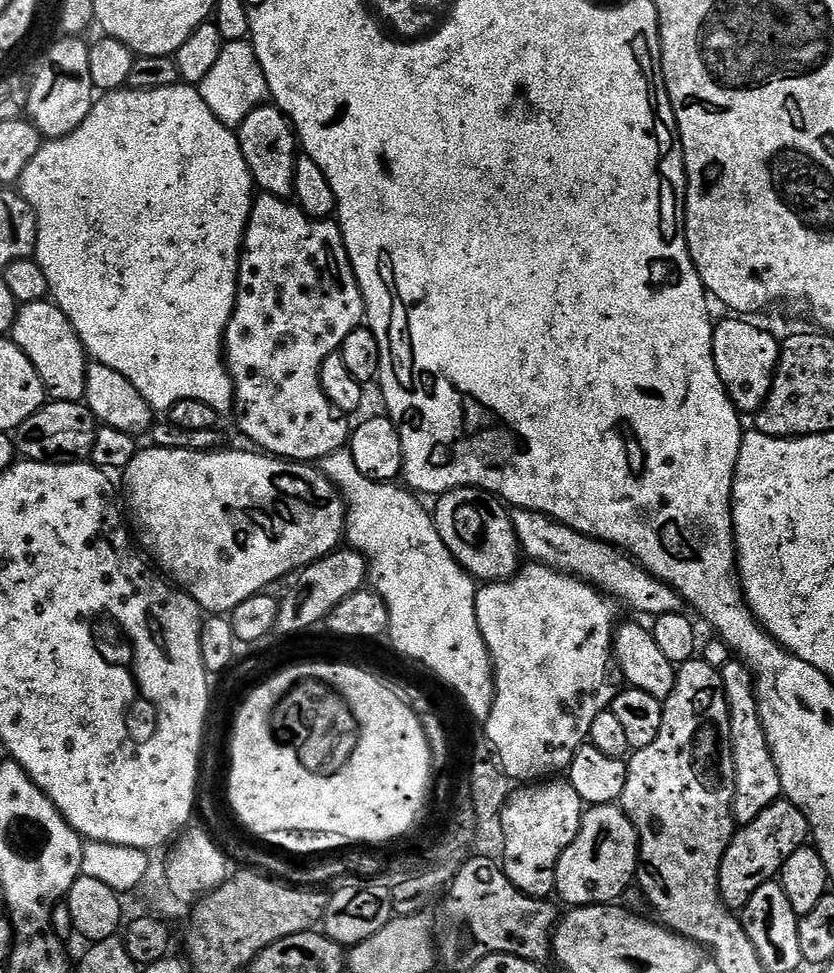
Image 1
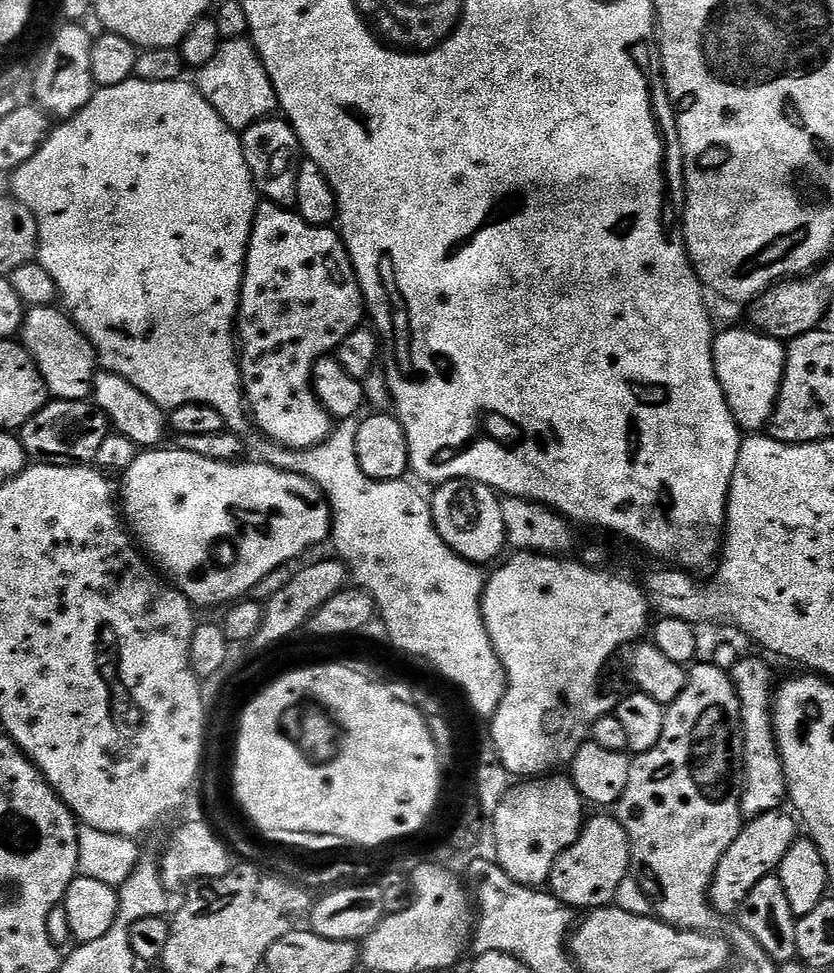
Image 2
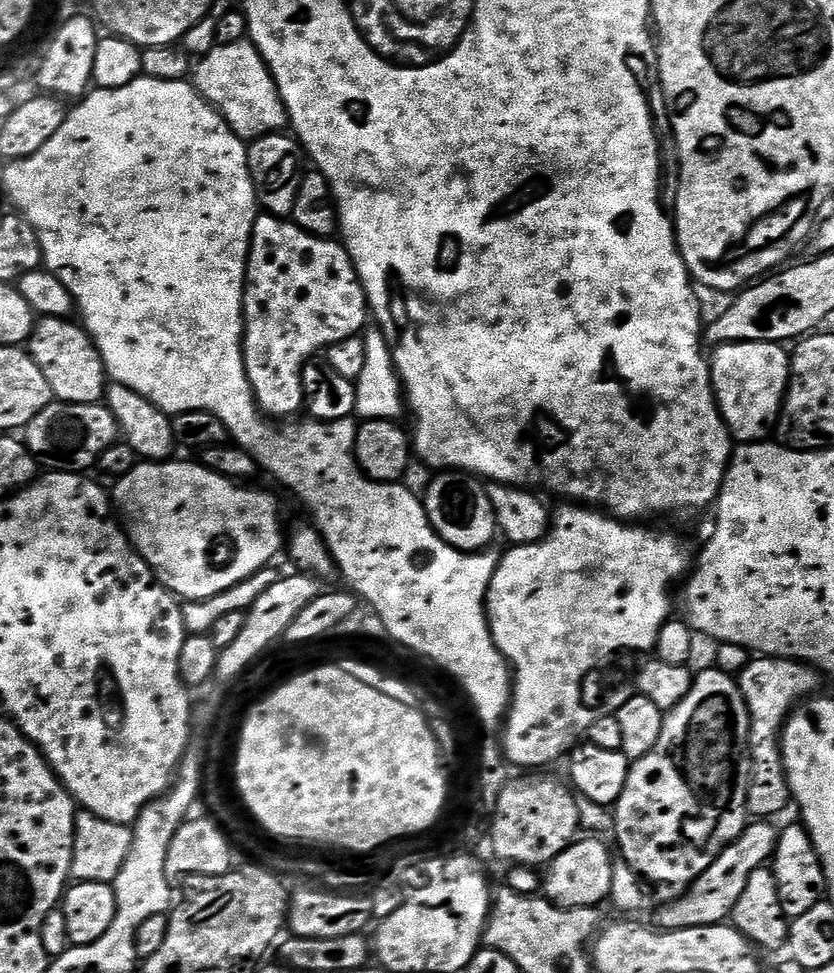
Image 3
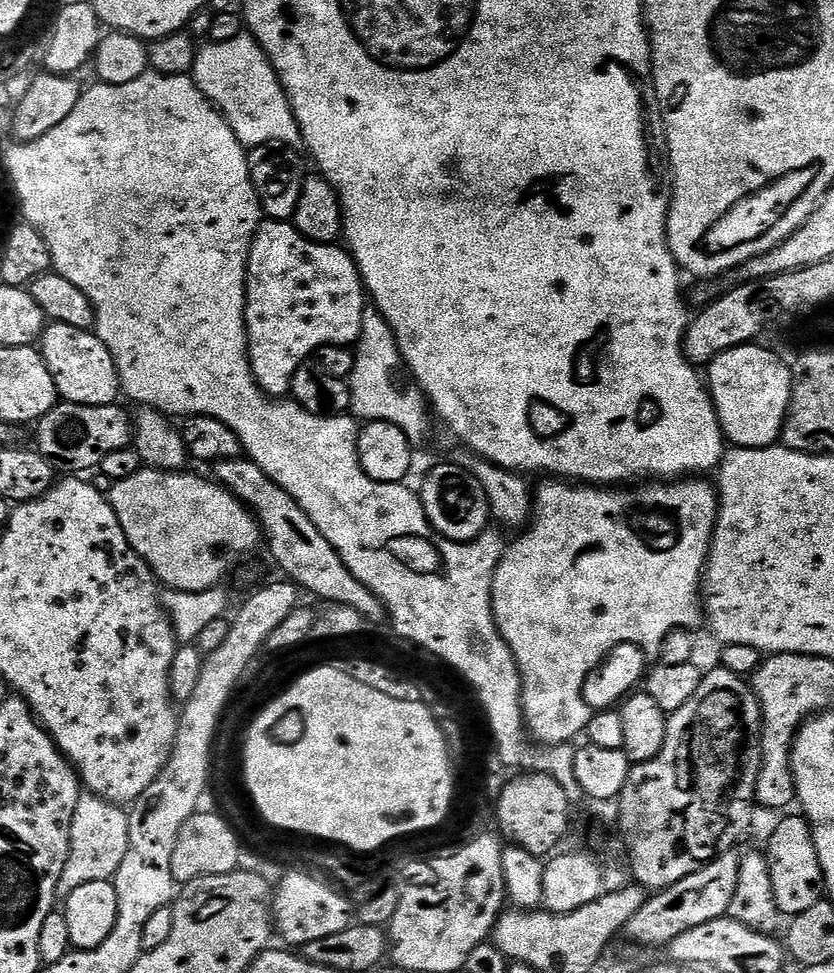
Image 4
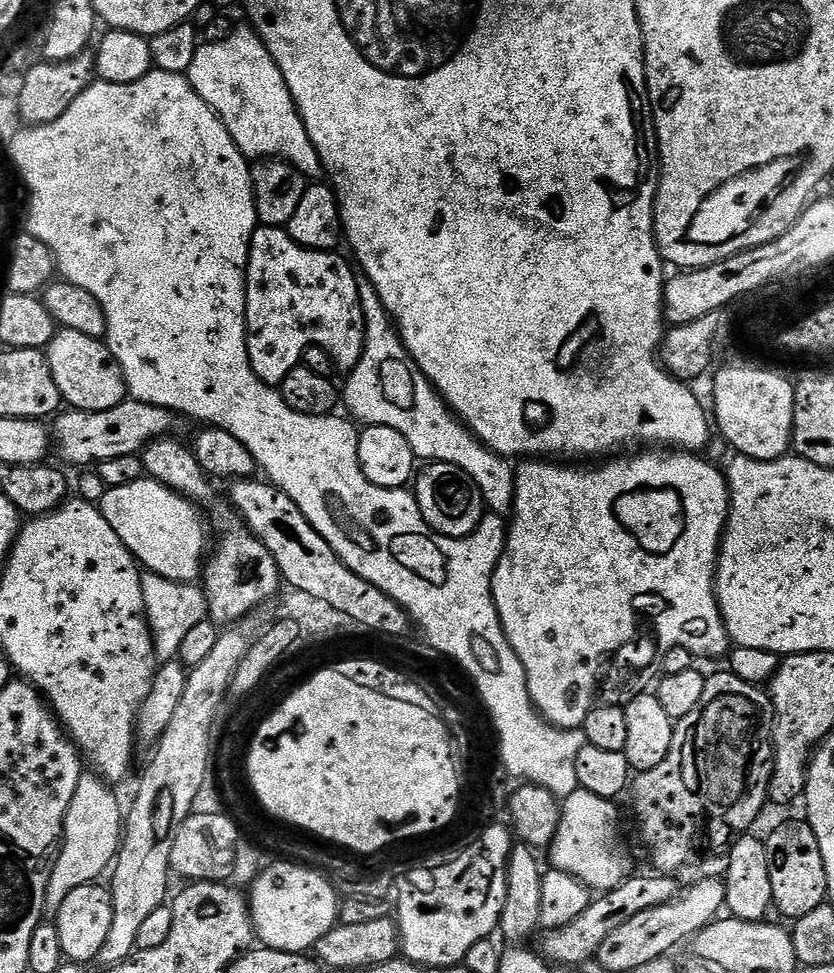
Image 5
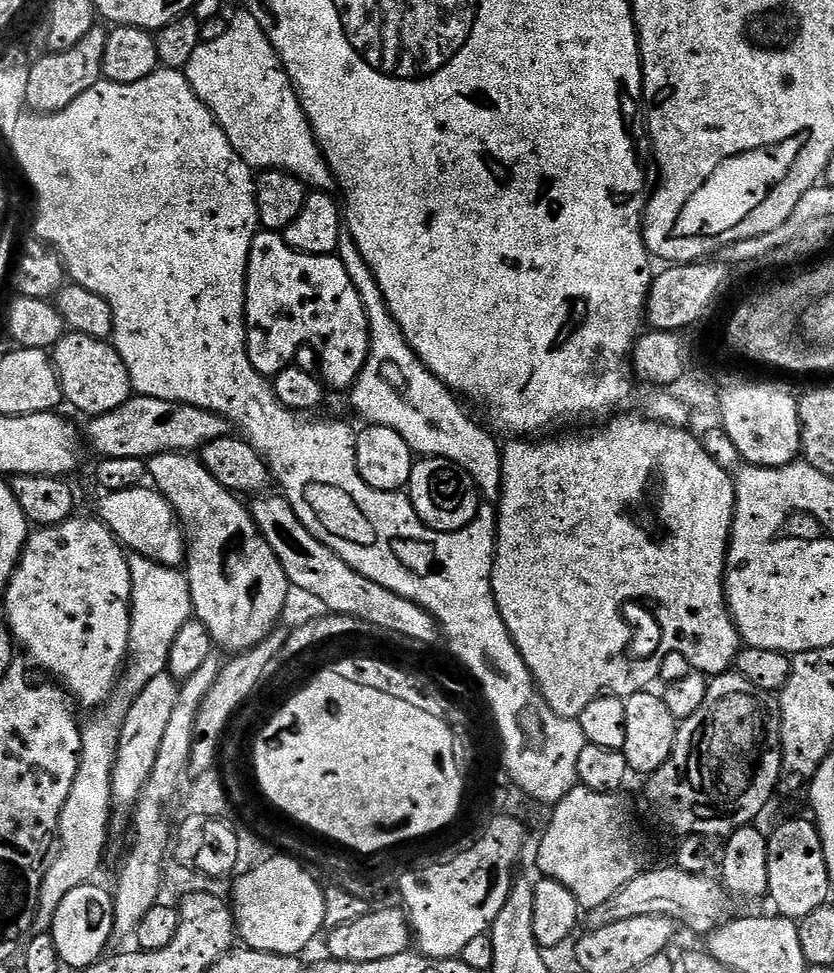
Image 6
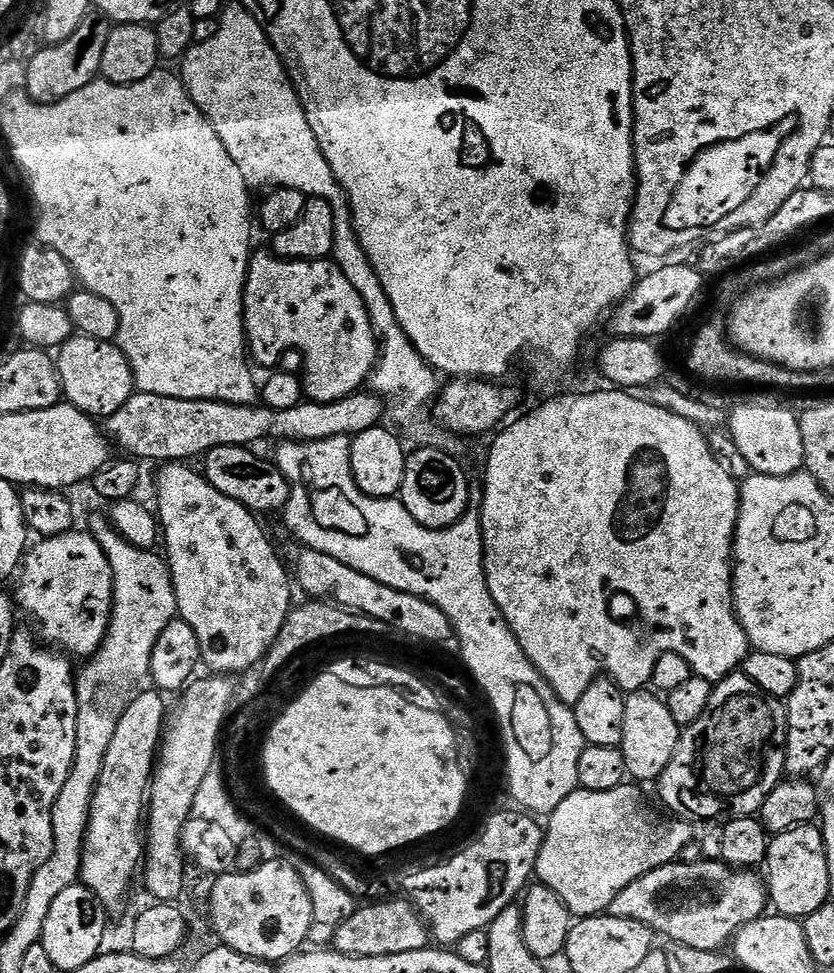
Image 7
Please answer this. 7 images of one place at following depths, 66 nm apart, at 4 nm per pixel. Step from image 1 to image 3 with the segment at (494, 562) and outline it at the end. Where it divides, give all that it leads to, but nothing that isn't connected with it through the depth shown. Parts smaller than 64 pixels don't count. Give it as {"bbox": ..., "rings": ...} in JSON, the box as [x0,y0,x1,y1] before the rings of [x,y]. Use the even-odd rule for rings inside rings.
{"bbox":[422,470,498,552],"rings":[[[444,470],[433,476],[436,477],[429,482],[428,493],[422,496],[433,530],[450,546],[464,552],[487,549],[491,545],[488,543],[498,536],[494,506],[490,506],[487,487],[463,470]]]}

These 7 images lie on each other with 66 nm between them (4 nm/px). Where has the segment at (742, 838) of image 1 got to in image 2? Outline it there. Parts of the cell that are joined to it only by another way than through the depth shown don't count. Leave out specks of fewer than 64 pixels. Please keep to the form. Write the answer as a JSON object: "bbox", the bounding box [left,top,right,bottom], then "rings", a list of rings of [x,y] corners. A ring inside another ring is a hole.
{"bbox":[708,810,798,917],"rings":[[[781,810],[749,819],[730,850],[726,850],[724,857],[716,864],[716,876],[708,890],[708,899],[721,917],[735,917],[739,913],[750,890],[754,890],[762,878],[773,875],[779,869],[782,858],[786,858],[786,850],[790,850],[790,846],[798,839],[797,821],[786,813]]]}

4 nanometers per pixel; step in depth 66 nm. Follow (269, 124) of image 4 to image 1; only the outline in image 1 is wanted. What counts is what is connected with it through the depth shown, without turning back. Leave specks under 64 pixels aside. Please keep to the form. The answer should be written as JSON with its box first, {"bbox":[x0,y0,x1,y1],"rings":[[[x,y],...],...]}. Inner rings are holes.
{"bbox":[198,40,269,130],"rings":[[[230,40],[225,43],[222,54],[218,54],[218,62],[214,62],[214,70],[206,74],[206,78],[198,85],[202,98],[210,110],[227,128],[236,130],[254,109],[261,107],[269,99],[266,74],[258,62],[258,54],[248,40]]]}

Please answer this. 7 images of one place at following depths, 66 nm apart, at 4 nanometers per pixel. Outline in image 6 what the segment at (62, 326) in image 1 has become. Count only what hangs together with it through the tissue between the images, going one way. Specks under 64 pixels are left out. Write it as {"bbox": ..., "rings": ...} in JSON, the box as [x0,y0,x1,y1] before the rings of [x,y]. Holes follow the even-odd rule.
{"bbox":[50,330,134,417],"rings":[[[68,330],[56,347],[51,349],[50,355],[65,401],[69,405],[72,403],[78,411],[85,412],[85,417],[101,416],[110,410],[118,410],[122,402],[134,395],[126,362],[122,362],[118,350],[108,340],[95,340],[86,334]]]}

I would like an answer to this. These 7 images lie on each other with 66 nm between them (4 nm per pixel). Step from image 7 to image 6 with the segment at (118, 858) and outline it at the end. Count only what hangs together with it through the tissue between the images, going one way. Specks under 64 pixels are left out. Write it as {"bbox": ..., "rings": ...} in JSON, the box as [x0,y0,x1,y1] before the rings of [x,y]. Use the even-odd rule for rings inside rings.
{"bbox":[112,675,180,809],"rings":[[[170,675],[154,678],[141,692],[131,697],[124,724],[120,727],[120,741],[116,751],[116,761],[112,767],[112,803],[117,809],[135,809],[140,802],[140,795],[154,770],[154,762],[158,762],[158,750],[162,747],[162,738],[166,735],[166,725],[170,723],[170,714],[174,714],[174,706],[178,702],[180,684]]]}

